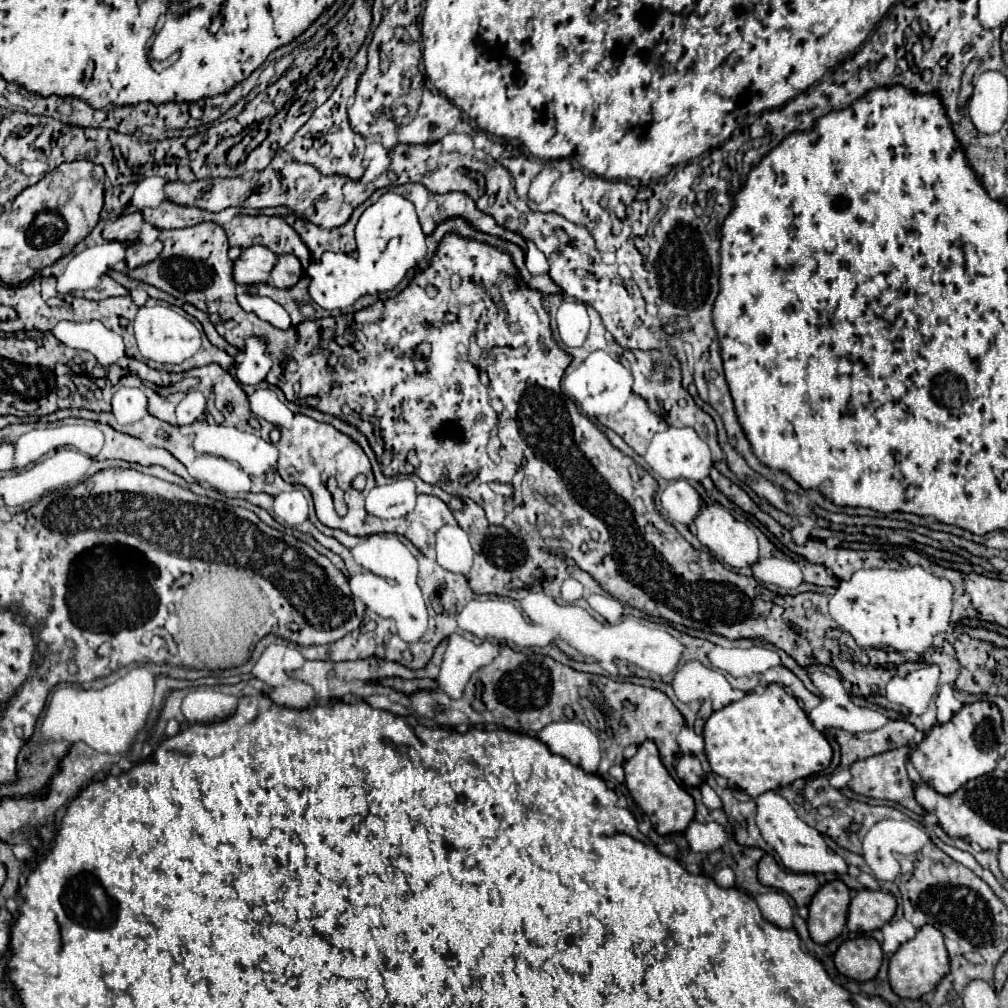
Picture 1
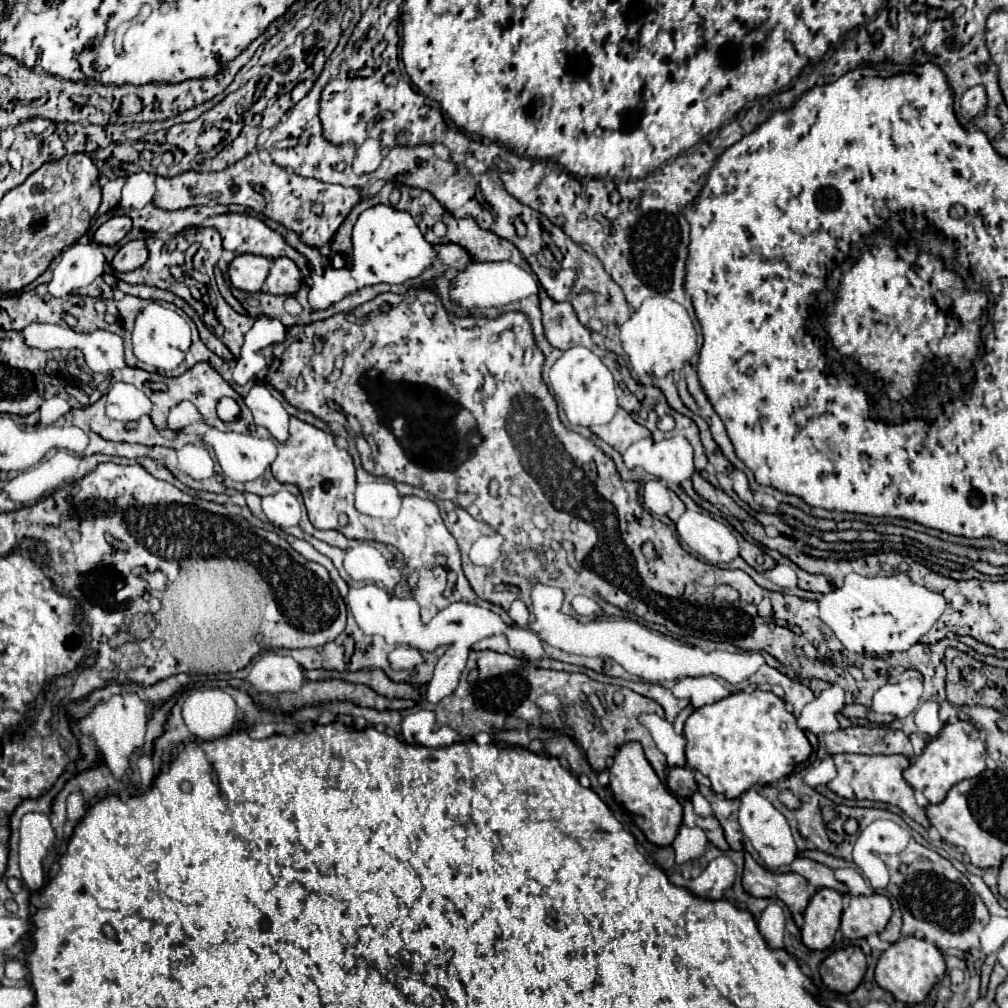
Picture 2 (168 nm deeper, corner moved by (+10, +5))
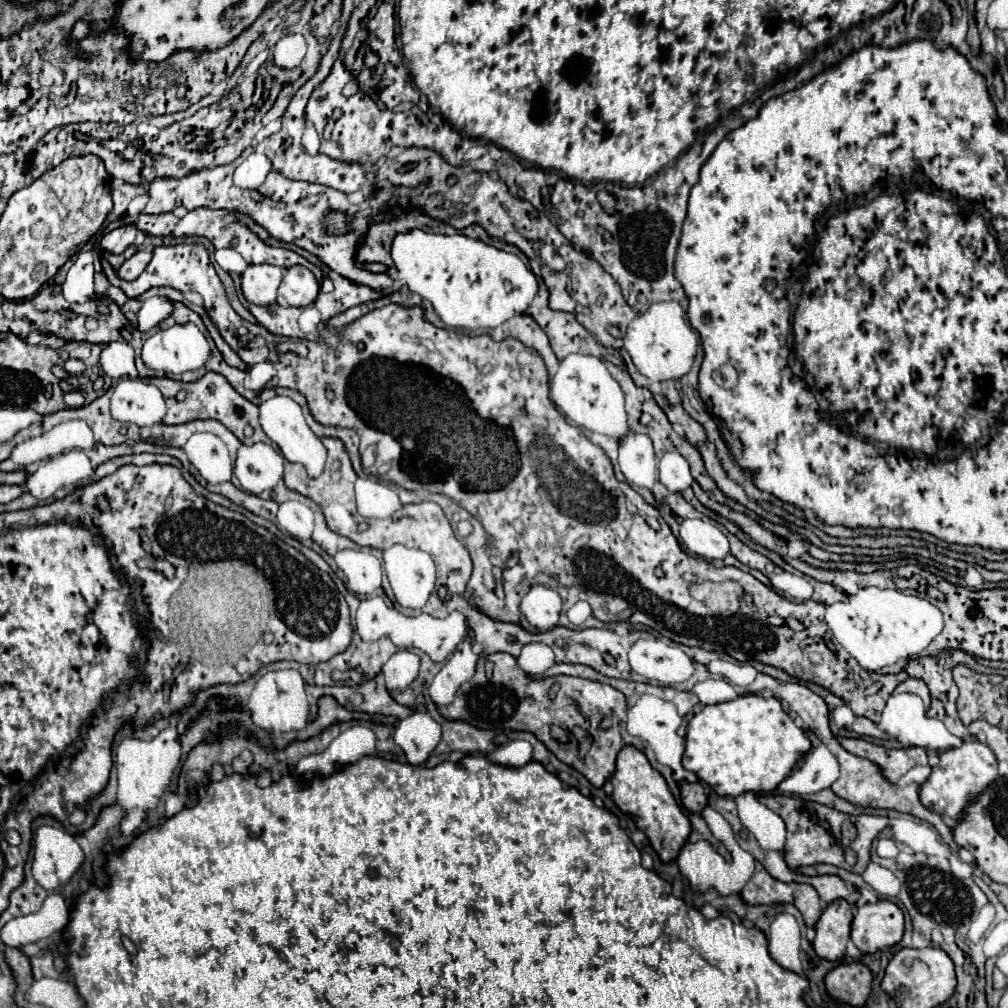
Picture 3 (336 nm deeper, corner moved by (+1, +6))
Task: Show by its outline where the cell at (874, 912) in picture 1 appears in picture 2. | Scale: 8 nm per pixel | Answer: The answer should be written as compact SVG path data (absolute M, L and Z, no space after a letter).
M882 894L854 896L842 914L840 932L848 940L880 934L892 916L892 904Z

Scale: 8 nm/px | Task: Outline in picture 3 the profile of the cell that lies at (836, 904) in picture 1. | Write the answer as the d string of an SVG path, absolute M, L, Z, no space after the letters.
M837 899L827 905L815 925L813 949L819 957L829 961L839 961L845 955L845 945L849 941L851 929L851 905L845 899Z

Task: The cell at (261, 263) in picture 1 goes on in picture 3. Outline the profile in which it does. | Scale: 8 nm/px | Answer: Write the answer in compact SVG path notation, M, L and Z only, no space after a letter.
M249 265L241 275L241 289L249 303L273 305L277 297L277 287L283 279L281 267L275 265Z

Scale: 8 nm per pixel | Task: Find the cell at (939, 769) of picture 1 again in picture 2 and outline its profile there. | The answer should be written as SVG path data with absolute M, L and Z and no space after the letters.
M960 720L956 724L946 724L942 732L926 744L922 756L914 758L912 764L906 768L904 780L914 790L922 790L924 796L930 800L930 804L940 804L954 784L984 772L986 768L984 758L986 758L986 748L984 742L980 740L978 730L970 722Z

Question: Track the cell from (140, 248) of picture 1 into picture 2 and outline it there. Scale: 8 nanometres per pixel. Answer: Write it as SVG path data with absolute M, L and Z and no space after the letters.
M132 240L116 252L110 264L116 272L130 272L130 270L140 268L146 260L148 260L148 250L146 250L144 240Z

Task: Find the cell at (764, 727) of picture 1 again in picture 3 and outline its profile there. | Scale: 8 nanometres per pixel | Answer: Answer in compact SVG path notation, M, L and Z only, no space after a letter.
M755 693L703 707L689 721L685 739L683 767L713 785L721 797L737 797L747 791L769 793L777 789L779 781L783 781L811 749L811 741L783 711L779 699L765 699Z

